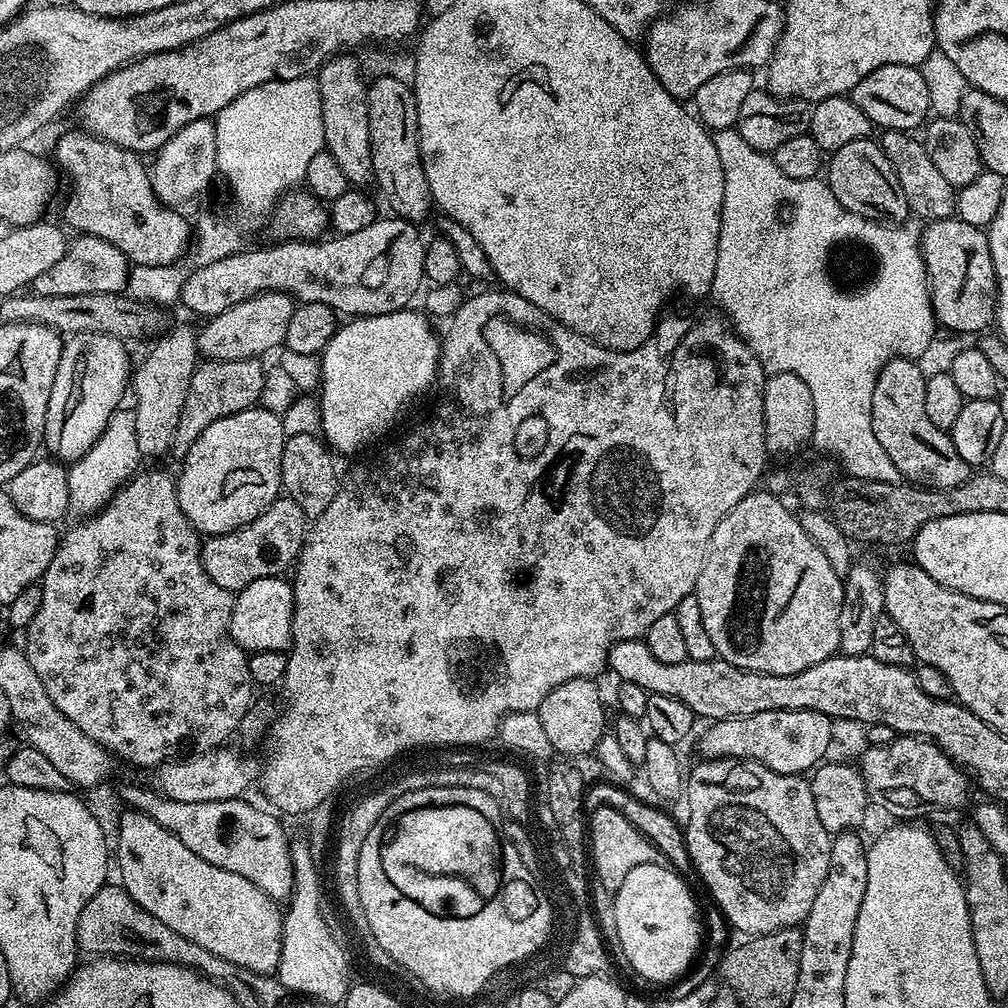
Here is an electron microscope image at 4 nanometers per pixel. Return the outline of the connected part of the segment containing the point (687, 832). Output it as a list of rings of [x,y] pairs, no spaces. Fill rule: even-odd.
[[[704,758],[701,764],[692,768],[692,773],[686,776],[686,794],[688,792],[688,824],[684,828],[684,840],[688,843],[690,858],[695,875],[704,879],[710,895],[716,899],[719,911],[733,929],[748,932],[749,937],[765,936],[783,928],[794,928],[803,925],[804,919],[810,914],[810,906],[814,906],[814,898],[818,898],[818,890],[822,890],[822,882],[826,882],[826,874],[830,870],[830,850],[832,849],[833,833],[822,826],[818,819],[818,809],[814,806],[812,785],[803,775],[787,776],[769,770],[765,764],[756,760],[738,760],[735,758]],[[708,776],[716,776],[716,785],[708,792]]]

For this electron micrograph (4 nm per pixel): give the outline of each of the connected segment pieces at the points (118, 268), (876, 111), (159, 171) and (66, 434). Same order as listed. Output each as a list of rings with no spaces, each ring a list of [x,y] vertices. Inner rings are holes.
[[[87,234],[69,247],[65,256],[56,266],[43,271],[34,283],[38,296],[73,296],[74,294],[98,294],[99,292],[123,293],[128,287],[130,261],[110,242]]]
[[[887,64],[871,72],[858,86],[852,88],[850,99],[856,103],[858,110],[862,110],[862,114],[868,116],[873,125],[880,127],[881,124],[881,129],[884,130],[913,130],[912,128],[918,127],[920,123],[923,125],[929,119],[928,111],[931,110],[932,104],[934,104],[934,97],[932,97],[926,86],[923,71],[919,67],[911,68],[901,64]]]
[[[207,117],[188,123],[182,130],[173,133],[163,147],[157,149],[154,159],[150,175],[156,197],[169,208],[183,208],[200,197],[219,173],[215,123]]]
[[[83,332],[80,336],[73,336],[63,345],[58,362],[58,370],[54,378],[54,386],[50,390],[50,406],[46,414],[44,427],[44,444],[49,453],[61,462],[75,462],[81,460],[90,450],[94,442],[106,430],[110,418],[121,407],[124,387],[130,384],[130,368],[128,372],[128,352],[117,337],[107,336],[101,332]]]

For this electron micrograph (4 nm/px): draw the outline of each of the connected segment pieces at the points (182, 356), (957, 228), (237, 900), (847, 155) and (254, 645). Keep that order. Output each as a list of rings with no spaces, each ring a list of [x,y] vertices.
[[[180,324],[169,336],[164,336],[156,344],[156,349],[140,364],[140,369],[134,372],[134,388],[136,384],[136,433],[138,434],[138,450],[141,457],[168,456],[172,451],[174,434],[178,430],[178,420],[182,418],[182,408],[186,406],[186,394],[192,385],[192,379],[198,367],[198,357],[201,355],[197,344],[197,333],[191,332],[186,325]]]
[[[959,218],[933,220],[927,225],[920,240],[920,252],[924,255],[924,268],[928,272],[928,282],[932,293],[932,310],[941,325],[956,332],[980,332],[987,324],[993,323],[996,314],[996,271],[992,265],[992,255],[985,229],[975,228]]]
[[[124,810],[120,816],[120,833],[114,836],[114,864],[120,867],[120,880],[125,892],[138,902],[158,922],[166,922],[170,930],[182,934],[182,938],[190,938],[202,950],[210,950],[210,954],[218,954],[218,958],[226,958],[226,962],[234,962],[234,966],[246,966],[246,970],[275,973],[280,966],[282,950],[282,934],[284,922],[277,901],[271,900],[250,878],[242,878],[242,874],[234,874],[224,870],[222,866],[214,866],[206,862],[182,838],[178,838],[170,830],[166,830],[141,812]]]
[[[865,138],[831,153],[826,164],[826,183],[846,211],[866,220],[896,222],[892,220],[904,220],[910,215],[906,188],[902,176],[896,172],[899,172],[897,165],[889,162],[879,143]]]
[[[271,576],[250,582],[250,586],[235,593],[232,601],[232,636],[236,645],[249,654],[266,650],[285,651],[292,643],[293,614],[292,585],[287,579]]]

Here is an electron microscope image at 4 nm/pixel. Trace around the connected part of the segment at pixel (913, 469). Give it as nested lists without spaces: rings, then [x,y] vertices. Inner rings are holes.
[[[897,358],[878,374],[872,399],[872,425],[878,446],[890,454],[905,481],[936,490],[958,488],[970,475],[970,466],[954,450],[951,435],[934,426],[926,414],[926,372],[912,358]]]

